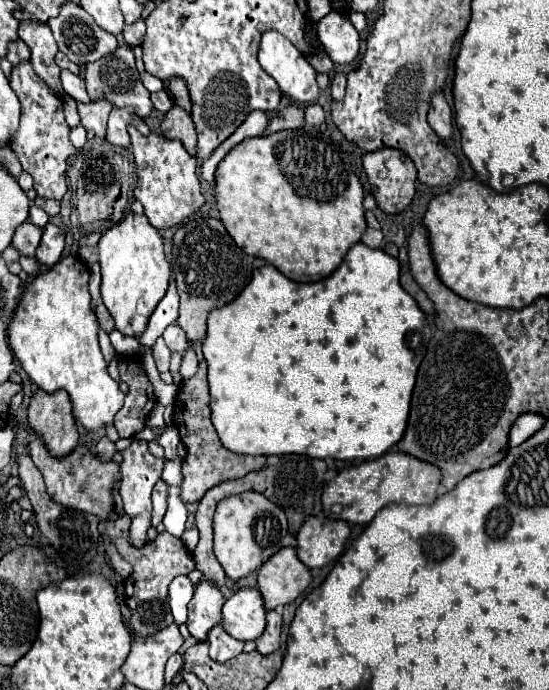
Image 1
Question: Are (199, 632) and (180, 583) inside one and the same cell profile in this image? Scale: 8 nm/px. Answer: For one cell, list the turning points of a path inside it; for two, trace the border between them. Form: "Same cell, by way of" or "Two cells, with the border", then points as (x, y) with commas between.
Two cells, with the border (186, 623), (187, 606), (188, 603), (192, 600), (192, 597), (194, 596), (195, 587)

